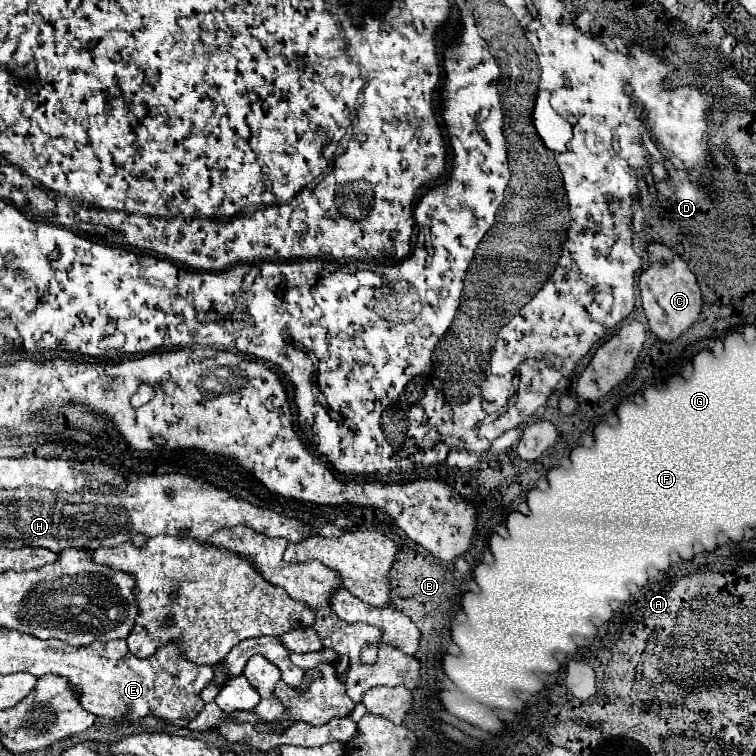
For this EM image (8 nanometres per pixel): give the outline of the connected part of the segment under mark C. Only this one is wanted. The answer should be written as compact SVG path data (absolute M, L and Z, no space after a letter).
M648 243L648 269L640 275L640 297L642 307L648 317L650 331L662 341L674 341L680 337L700 315L702 309L702 295L696 283L694 273L688 269L684 259L674 253L670 247L662 243Z

